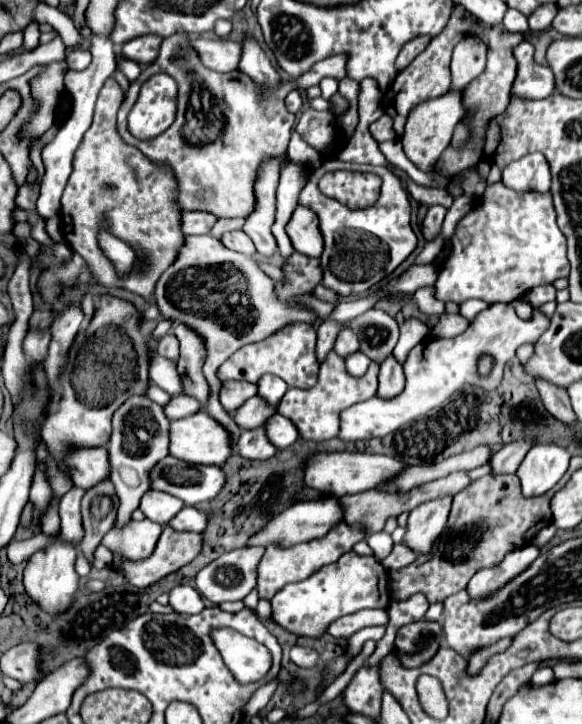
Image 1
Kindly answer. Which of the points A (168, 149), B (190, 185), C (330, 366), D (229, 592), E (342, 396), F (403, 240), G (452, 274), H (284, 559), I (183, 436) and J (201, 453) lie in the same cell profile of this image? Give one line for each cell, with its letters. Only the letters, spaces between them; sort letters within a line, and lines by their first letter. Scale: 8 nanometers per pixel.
A B
C E
D
F
G
H
I J

